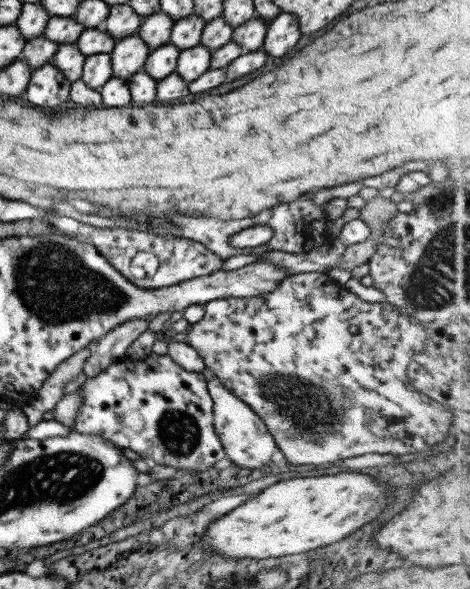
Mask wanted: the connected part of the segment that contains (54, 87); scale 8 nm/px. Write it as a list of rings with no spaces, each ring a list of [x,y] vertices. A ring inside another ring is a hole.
[[[49,62],[31,71],[29,84],[24,90],[25,100],[34,107],[51,109],[67,100],[69,89],[69,80]]]

